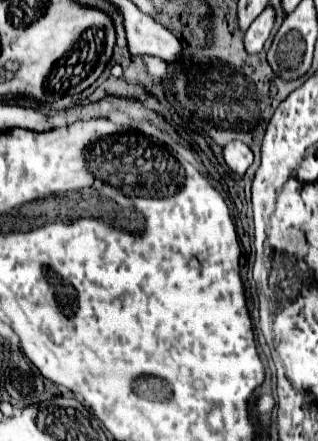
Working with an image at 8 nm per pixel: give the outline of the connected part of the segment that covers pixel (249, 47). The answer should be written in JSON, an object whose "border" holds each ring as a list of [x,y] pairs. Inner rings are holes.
{"border":[[[266,7],[260,13],[260,17],[254,19],[250,29],[244,33],[244,49],[248,53],[262,51],[262,45],[264,45],[264,41],[268,39],[270,31],[272,31],[272,23],[274,23],[274,11],[272,11],[272,7]]]}

